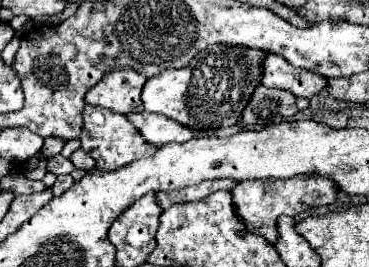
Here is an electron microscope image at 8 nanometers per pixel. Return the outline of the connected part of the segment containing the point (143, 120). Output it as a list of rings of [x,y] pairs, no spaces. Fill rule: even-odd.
[[[139,112],[139,114],[127,114],[127,120],[141,132],[141,136],[155,146],[163,146],[167,142],[187,142],[199,136],[231,136],[239,132],[238,125],[217,128],[217,130],[191,130],[175,120],[169,120],[167,116],[161,114],[151,114],[151,112]]]

